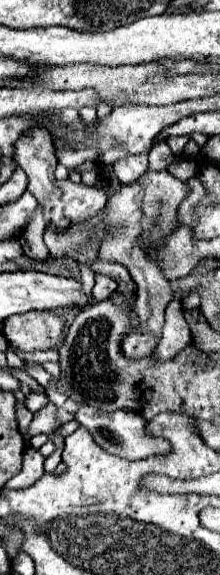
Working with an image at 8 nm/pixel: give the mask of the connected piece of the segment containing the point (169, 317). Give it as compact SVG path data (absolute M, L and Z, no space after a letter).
M176 299L166 307L166 323L162 329L162 343L158 345L156 353L162 361L172 359L182 351L186 345L190 345L190 327L184 321L182 315L182 301Z

